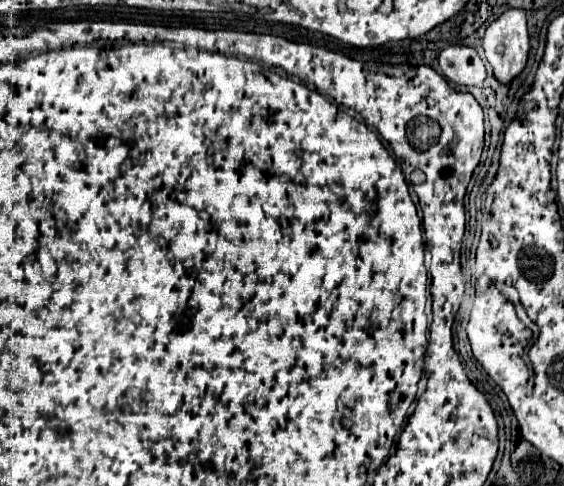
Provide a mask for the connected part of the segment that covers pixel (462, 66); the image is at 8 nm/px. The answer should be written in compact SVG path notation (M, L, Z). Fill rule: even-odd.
M452 44L444 48L438 56L442 74L460 86L480 86L486 78L486 68L482 58L472 46Z

